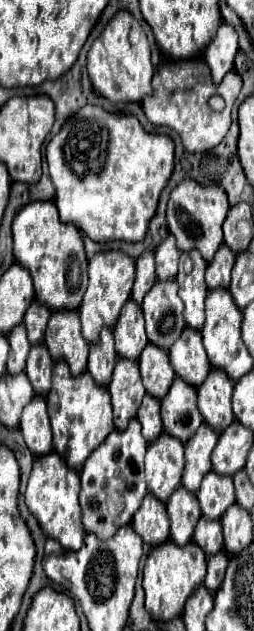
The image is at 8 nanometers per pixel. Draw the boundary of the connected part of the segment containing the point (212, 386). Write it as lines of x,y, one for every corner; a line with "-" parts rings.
212,368
202,386
198,386
198,408
204,422
214,432
224,432
234,422
232,414
232,390
234,382
224,370

